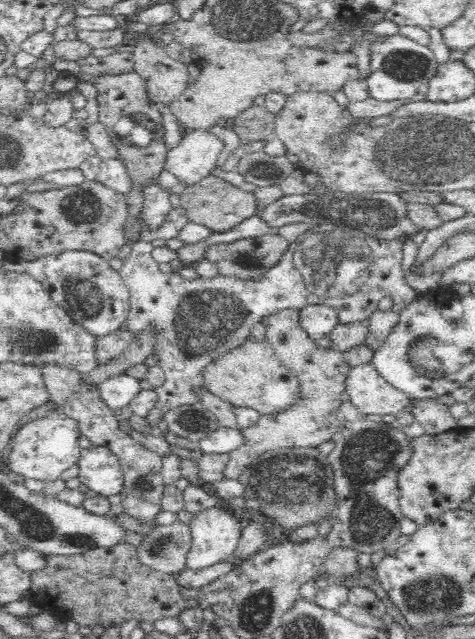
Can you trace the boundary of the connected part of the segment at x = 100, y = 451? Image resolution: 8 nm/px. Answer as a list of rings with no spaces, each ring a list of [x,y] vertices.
[[[91,444],[90,448],[84,448],[78,462],[79,473],[77,478],[81,484],[85,484],[90,491],[109,497],[118,494],[123,485],[123,472],[119,458],[108,448]]]

